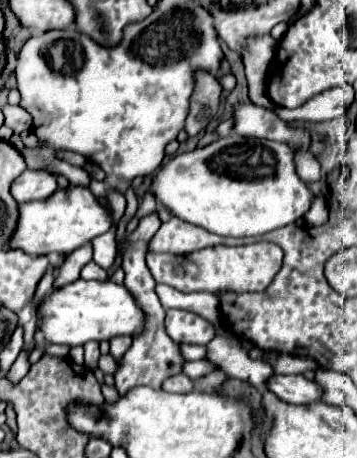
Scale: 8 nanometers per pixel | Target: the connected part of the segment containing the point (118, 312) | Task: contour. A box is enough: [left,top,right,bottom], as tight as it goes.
[37,280,145,346]

